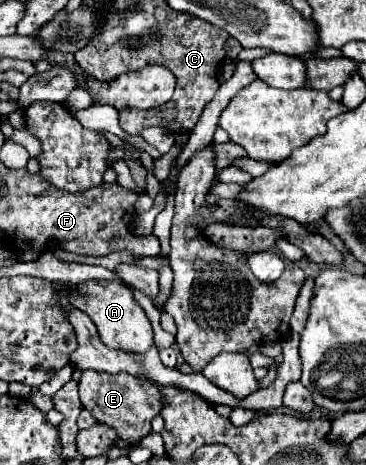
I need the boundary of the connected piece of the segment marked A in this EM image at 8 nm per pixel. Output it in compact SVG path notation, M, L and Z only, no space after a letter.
M87 280L87 282L81 282L77 290L79 290L79 296L71 298L71 302L93 320L93 324L99 330L101 342L107 348L145 354L155 344L151 322L145 310L135 302L131 290L125 284L109 282L109 280Z

